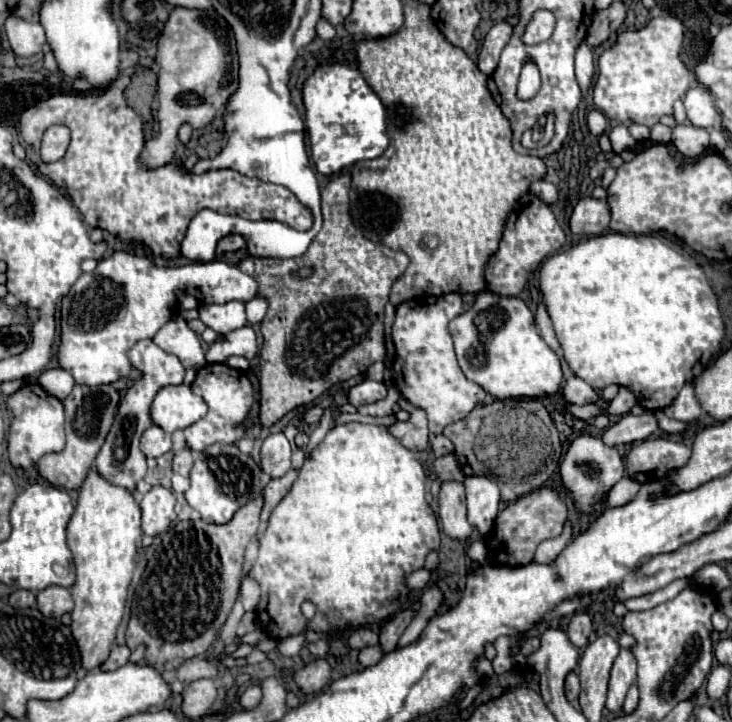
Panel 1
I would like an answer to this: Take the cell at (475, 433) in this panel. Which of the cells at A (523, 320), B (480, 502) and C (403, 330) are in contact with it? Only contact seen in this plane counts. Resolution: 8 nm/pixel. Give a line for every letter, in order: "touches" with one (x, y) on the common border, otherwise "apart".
A: touches (515, 398)
B: touches (492, 479)
C: touches (462, 418)

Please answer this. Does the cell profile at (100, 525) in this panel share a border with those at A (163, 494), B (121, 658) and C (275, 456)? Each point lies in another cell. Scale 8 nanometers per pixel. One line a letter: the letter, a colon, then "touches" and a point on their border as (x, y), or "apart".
A: touches (140, 519)
B: touches (109, 654)
C: apart

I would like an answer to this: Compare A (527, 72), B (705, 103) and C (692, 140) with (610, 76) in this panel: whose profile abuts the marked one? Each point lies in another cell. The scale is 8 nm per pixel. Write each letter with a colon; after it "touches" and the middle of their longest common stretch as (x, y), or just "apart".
A: apart
B: touches (686, 91)
C: touches (664, 116)

